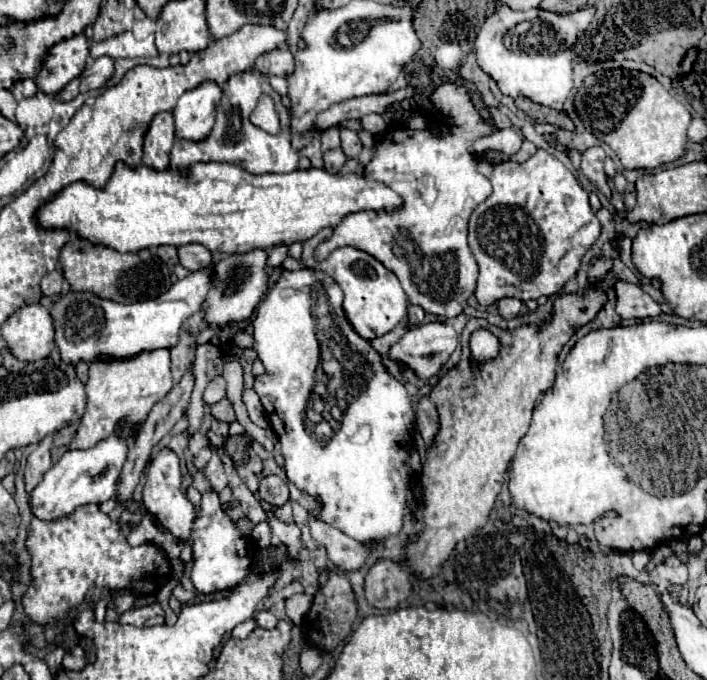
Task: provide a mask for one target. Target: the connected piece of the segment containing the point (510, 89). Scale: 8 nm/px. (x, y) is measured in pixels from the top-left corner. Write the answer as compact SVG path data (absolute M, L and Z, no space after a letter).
M501 6L493 16L489 16L475 40L477 64L485 74L489 74L499 90L511 98L525 96L537 104L561 110L563 102L573 84L573 62L571 48L579 34L589 26L593 18L593 8L561 16L543 12L539 8L527 12L513 12Z

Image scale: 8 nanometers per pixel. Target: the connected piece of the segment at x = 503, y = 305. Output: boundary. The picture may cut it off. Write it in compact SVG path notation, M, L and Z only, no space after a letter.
M501 298L501 300L497 302L497 306L499 306L501 318L511 320L511 318L515 318L515 316L519 314L519 310L521 310L521 300L515 300L515 298Z

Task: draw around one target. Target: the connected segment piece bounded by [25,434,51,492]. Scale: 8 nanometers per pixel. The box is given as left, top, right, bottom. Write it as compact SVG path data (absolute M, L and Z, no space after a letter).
M51 434L47 438L43 438L37 448L31 452L31 456L27 458L27 466L25 466L25 484L27 484L27 492L43 478L43 474L51 468Z

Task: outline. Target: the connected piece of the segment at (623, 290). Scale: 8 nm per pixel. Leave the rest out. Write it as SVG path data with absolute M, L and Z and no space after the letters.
M617 282L615 290L617 290L617 312L623 320L657 318L661 314L661 306L637 284Z

